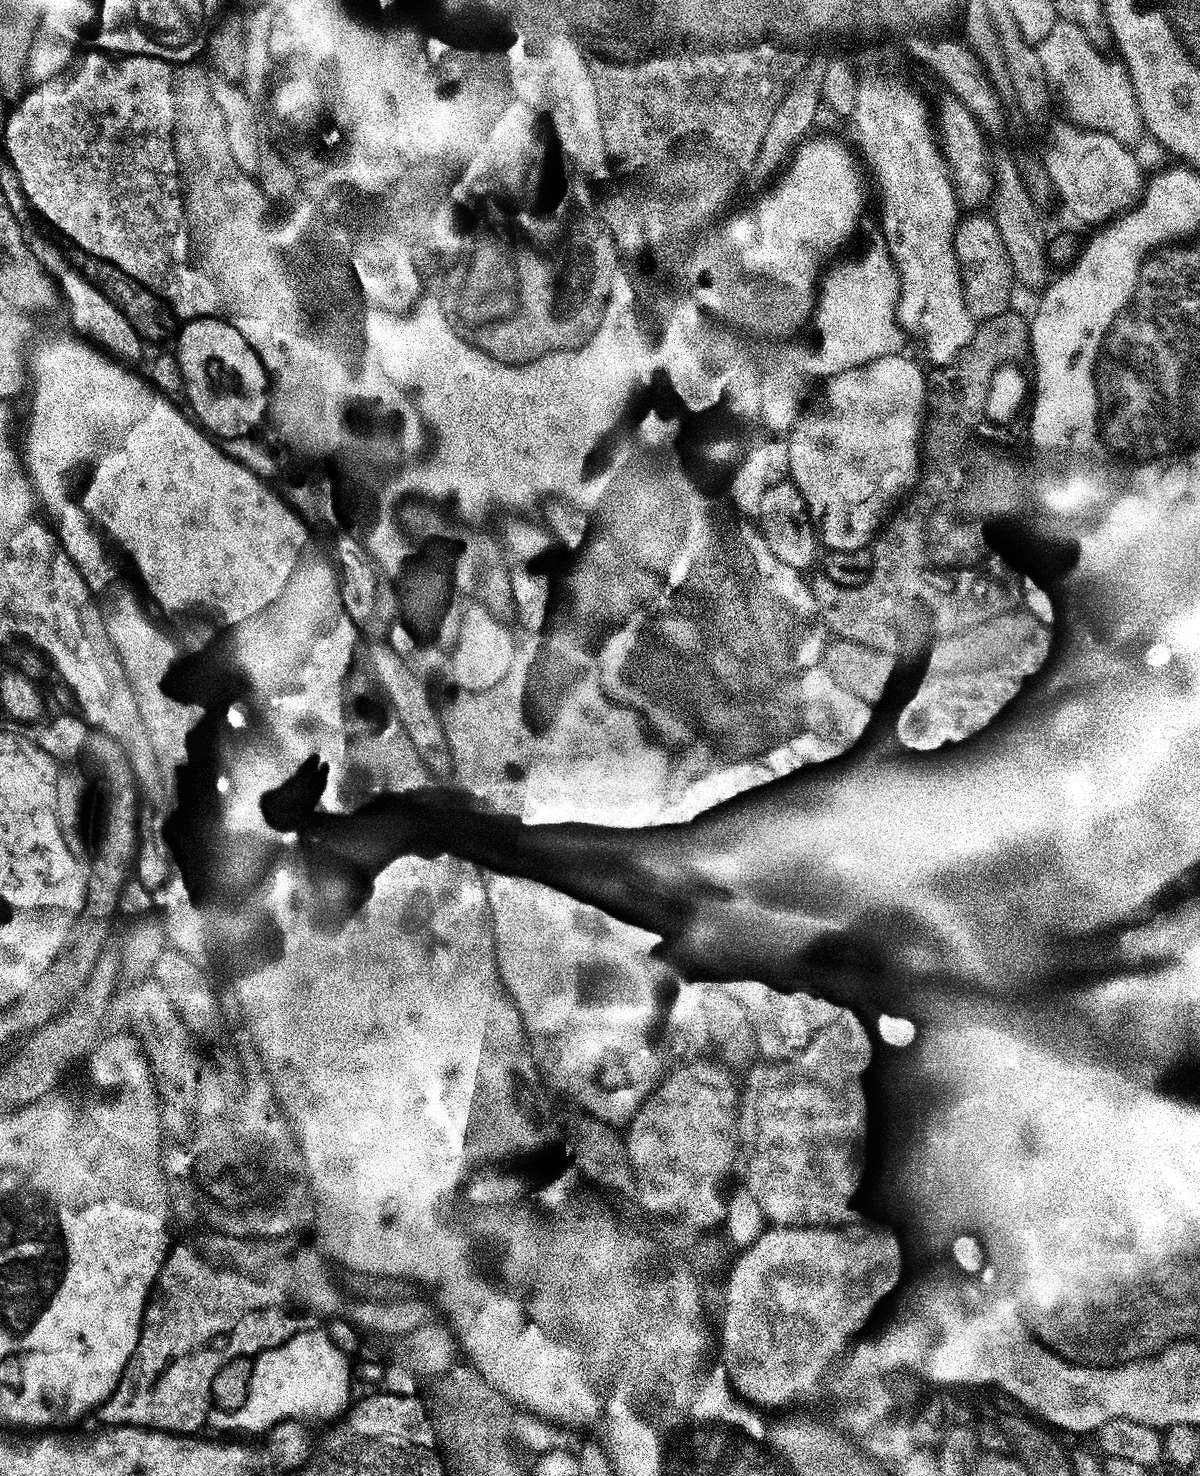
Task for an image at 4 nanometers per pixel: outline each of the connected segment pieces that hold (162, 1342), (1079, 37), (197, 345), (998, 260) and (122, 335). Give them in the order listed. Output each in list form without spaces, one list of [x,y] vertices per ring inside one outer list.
[[[217,1234],[211,1238],[204,1252],[199,1252],[192,1244],[173,1243],[169,1247],[144,1308],[140,1346],[128,1361],[116,1389],[98,1409],[101,1425],[150,1428],[177,1434],[199,1433],[205,1427],[200,1416],[210,1416],[212,1383],[216,1375],[231,1360],[239,1356],[255,1357],[267,1348],[286,1343],[301,1331],[305,1324],[296,1308],[305,1308],[327,1318],[351,1320],[361,1333],[373,1332],[376,1336],[391,1338],[410,1334],[437,1319],[437,1309],[429,1301],[428,1305],[424,1300],[347,1300],[328,1269],[325,1253],[320,1253],[312,1244],[291,1244],[288,1238],[240,1239]]]
[[[1068,18],[1057,19],[1053,29],[1039,41],[1040,61],[1049,81],[1060,87],[1069,117],[1081,127],[1108,132],[1121,139],[1143,135],[1141,110],[1133,94],[1127,68],[1117,59],[1106,58],[1081,26]]]
[[[199,316],[197,320],[187,321],[183,327],[184,329],[181,327],[175,337],[177,340],[174,353],[180,364],[181,377],[184,379],[183,391],[186,397],[188,396],[189,406],[187,407],[191,415],[213,437],[223,438],[225,441],[239,436],[253,435],[256,432],[255,428],[263,420],[265,423],[270,399],[268,371],[262,366],[258,354],[254,354],[250,342],[246,342],[246,338],[242,338],[242,334],[234,330],[234,326],[230,326],[225,320],[218,319],[217,316]]]
[[[968,214],[956,226],[952,241],[956,251],[956,261],[960,267],[962,294],[966,302],[966,310],[973,321],[989,320],[998,314],[1009,311],[1012,300],[1012,284],[1014,273],[1012,261],[1006,250],[998,226],[991,215]]]
[[[48,240],[31,241],[32,252],[40,259],[49,275],[58,281],[58,292],[68,303],[68,312],[72,315],[72,322],[76,326],[75,331],[86,337],[91,343],[99,346],[109,356],[121,361],[132,362],[144,352],[145,341],[141,339],[138,330],[130,324],[126,314],[114,304],[110,297],[103,293],[99,284],[89,280],[79,268],[69,266],[67,255],[56,244]]]

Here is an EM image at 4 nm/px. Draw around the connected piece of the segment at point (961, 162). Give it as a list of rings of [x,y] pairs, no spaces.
[[[944,94],[940,105],[934,108],[934,124],[942,133],[944,159],[948,162],[948,171],[952,183],[956,186],[956,195],[961,205],[968,210],[983,209],[980,207],[983,204],[985,207],[992,199],[996,182],[993,176],[993,157],[990,155],[987,142],[984,141],[985,129],[973,116],[972,111],[957,96],[951,94]]]

